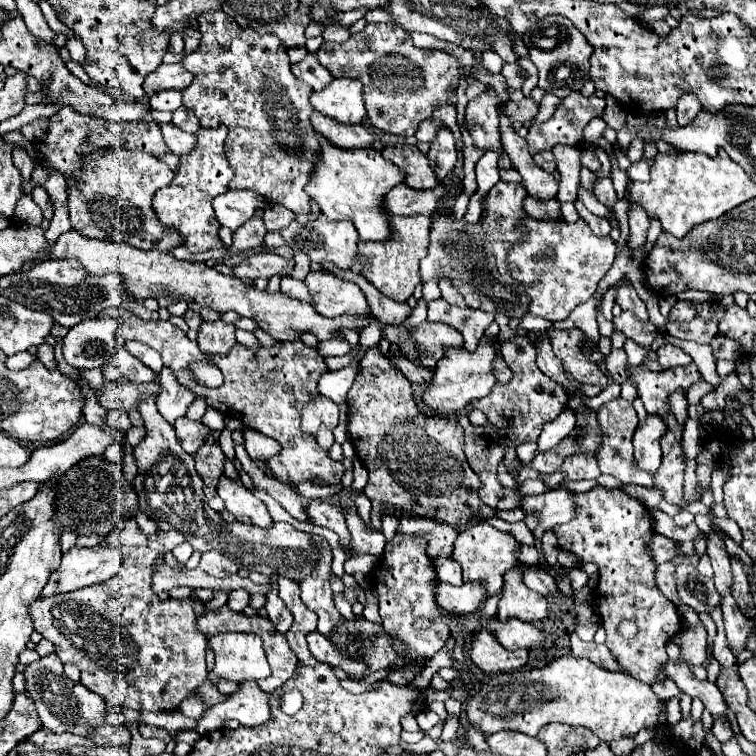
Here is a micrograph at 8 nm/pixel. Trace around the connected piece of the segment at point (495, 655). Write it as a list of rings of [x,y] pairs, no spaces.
[[[482,629],[476,635],[468,655],[486,673],[516,671],[528,663],[528,651],[526,649],[506,651],[504,647],[500,647],[500,643],[494,639],[494,635],[488,633],[486,629]]]

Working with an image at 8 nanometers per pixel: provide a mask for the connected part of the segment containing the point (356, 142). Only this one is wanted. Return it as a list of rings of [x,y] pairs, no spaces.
[[[314,111],[310,115],[310,123],[316,131],[326,135],[330,139],[330,143],[344,147],[344,149],[370,147],[374,143],[374,135],[368,129],[364,129],[362,125],[344,125],[326,115],[318,115],[318,111]]]

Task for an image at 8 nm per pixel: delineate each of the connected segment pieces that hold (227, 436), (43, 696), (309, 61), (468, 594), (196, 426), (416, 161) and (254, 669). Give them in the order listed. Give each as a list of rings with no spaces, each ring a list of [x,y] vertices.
[[[227,426],[220,432],[219,436],[219,445],[224,452],[225,456],[228,459],[234,459],[236,458],[235,456],[235,450],[234,450],[234,442],[232,440],[232,433],[233,431],[229,429]]]
[[[50,653],[30,663],[24,669],[24,677],[26,677],[26,691],[34,699],[34,707],[38,711],[38,717],[42,719],[42,725],[52,733],[74,733],[86,737],[94,727],[104,723],[104,717],[108,713],[104,699],[88,691],[80,683],[68,679],[64,675],[62,661],[58,659],[56,653]]]
[[[308,53],[300,63],[294,63],[294,65],[292,65],[292,73],[294,73],[300,81],[308,83],[314,91],[320,91],[322,87],[326,87],[326,85],[334,79],[334,77],[330,75],[330,71],[326,71],[326,67],[322,67],[322,65],[318,63],[316,55],[312,55],[312,53]]]
[[[438,583],[436,599],[448,613],[464,615],[478,611],[480,603],[486,599],[486,591],[482,591],[482,583],[464,583],[460,587]]]
[[[182,417],[182,419],[176,419],[174,423],[174,429],[176,429],[176,435],[178,435],[178,441],[182,443],[182,447],[194,455],[200,445],[204,443],[204,439],[208,437],[210,429],[202,423],[196,423],[196,421],[190,421],[188,417]]]
[[[416,145],[386,147],[382,155],[404,171],[404,183],[412,189],[434,189],[438,183],[442,183],[436,171],[432,169],[428,157],[422,155]]]
[[[222,633],[208,639],[208,647],[214,651],[216,663],[208,673],[212,685],[220,679],[242,685],[246,681],[258,681],[270,675],[262,639],[254,633]]]

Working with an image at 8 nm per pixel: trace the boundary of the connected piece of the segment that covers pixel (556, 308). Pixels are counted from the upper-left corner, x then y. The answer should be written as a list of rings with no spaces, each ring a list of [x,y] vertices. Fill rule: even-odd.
[[[528,217],[524,221],[524,225],[530,229],[528,231],[528,237],[522,241],[522,243],[516,243],[514,249],[510,251],[508,255],[508,265],[510,265],[510,273],[516,281],[528,285],[528,295],[532,297],[532,305],[530,305],[530,313],[534,315],[540,315],[552,323],[556,321],[564,321],[574,307],[578,307],[580,303],[586,303],[596,287],[598,287],[598,281],[608,273],[608,269],[612,267],[614,263],[614,257],[616,257],[616,243],[608,237],[598,237],[594,235],[594,231],[590,231],[590,227],[584,223],[584,221],[576,221],[576,223],[564,223],[564,221],[538,221],[538,219],[532,219]],[[548,249],[554,249],[554,259],[544,259],[544,251]],[[540,255],[542,259],[536,261],[534,257]]]

